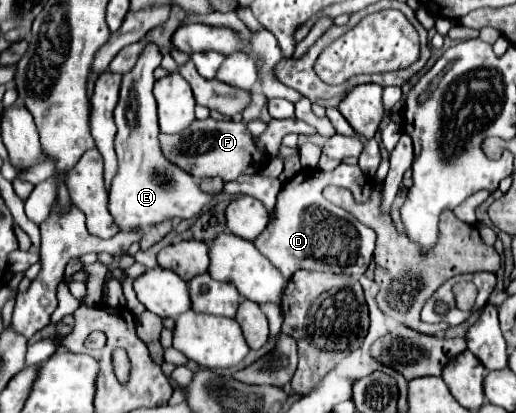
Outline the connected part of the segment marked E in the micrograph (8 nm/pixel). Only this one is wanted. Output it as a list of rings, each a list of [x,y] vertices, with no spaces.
[[[146,43],[146,53],[138,59],[134,69],[122,77],[120,101],[114,109],[114,121],[118,127],[116,133],[116,155],[118,171],[112,179],[108,211],[114,217],[114,223],[124,229],[148,229],[166,219],[190,219],[198,215],[216,193],[206,193],[200,189],[198,181],[170,163],[160,149],[160,127],[156,117],[156,99],[152,95],[154,69],[160,65],[162,55],[154,43]]]

